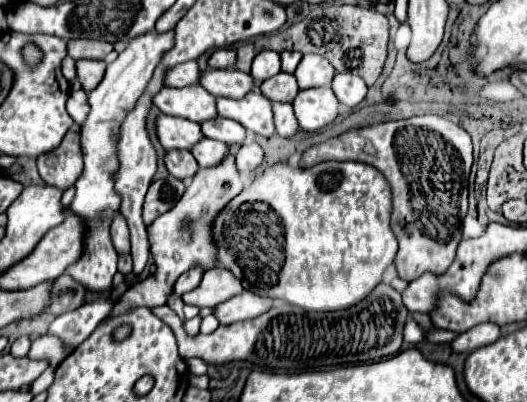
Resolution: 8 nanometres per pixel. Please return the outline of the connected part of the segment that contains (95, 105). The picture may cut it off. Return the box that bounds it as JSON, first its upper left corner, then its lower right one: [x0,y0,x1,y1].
[66,30,174,290]

